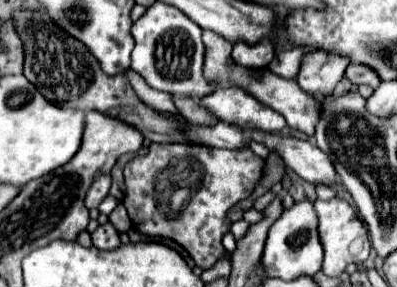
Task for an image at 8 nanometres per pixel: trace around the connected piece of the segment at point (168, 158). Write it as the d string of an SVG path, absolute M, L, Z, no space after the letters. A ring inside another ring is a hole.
M151 143L151 147L149 147L149 153L147 153L147 155L143 155L143 157L135 157L135 159L127 161L127 165L123 167L123 175L125 175L125 187L127 187L127 189L125 189L125 199L123 199L123 205L127 207L127 213L129 213L129 217L131 217L131 223L133 223L133 227L135 227L139 233L143 233L143 235L149 235L149 237L169 237L169 239L173 239L175 243L179 243L179 245L181 245L181 247L183 247L183 249L185 249L185 251L191 255L191 259L195 261L195 265L197 265L197 267L201 267L201 269L211 269L211 267L213 267L213 265L215 265L215 263L217 263L217 261L219 261L219 259L221 259L221 257L227 253L227 251L225 251L225 247L223 247L223 243L221 243L223 235L225 235L225 233L231 229L231 221L227 219L227 211L229 211L229 209L231 209L235 203L239 203L239 201L243 201L243 199L247 199L247 197L251 195L251 191L255 189L257 181L261 179L263 167L265 167L265 161L263 161L263 159L259 159L259 157L257 157L257 155L255 155L251 149L243 149L243 151L229 151L229 149L207 149L207 147L201 147L201 145L185 145L185 143ZM181 189L183 189L183 191L187 191L187 189L189 189L189 217L181 217L181 213L179 213L179 217L177 217L177 219L167 219L167 203L165 203L165 201L167 201L167 197L165 197L165 195L173 195L175 191L181 191Z

